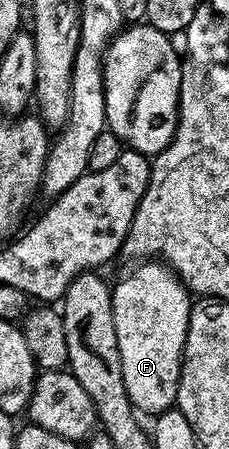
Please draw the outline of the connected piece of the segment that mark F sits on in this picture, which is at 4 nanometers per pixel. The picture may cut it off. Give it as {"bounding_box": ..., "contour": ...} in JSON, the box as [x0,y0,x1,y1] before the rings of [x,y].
{"bounding_box":[112,261,194,417],"contour":[[[140,261],[133,267],[136,268],[112,287],[118,353],[122,357],[122,381],[126,381],[126,393],[133,408],[155,417],[176,402],[180,361],[194,299],[180,276],[167,263]]]}

